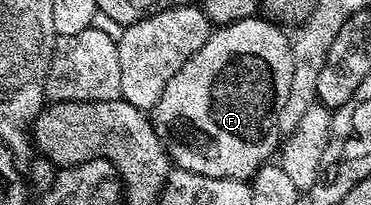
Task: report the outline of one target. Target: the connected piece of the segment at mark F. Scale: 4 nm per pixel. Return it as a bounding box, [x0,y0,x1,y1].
[150,16,294,180]

